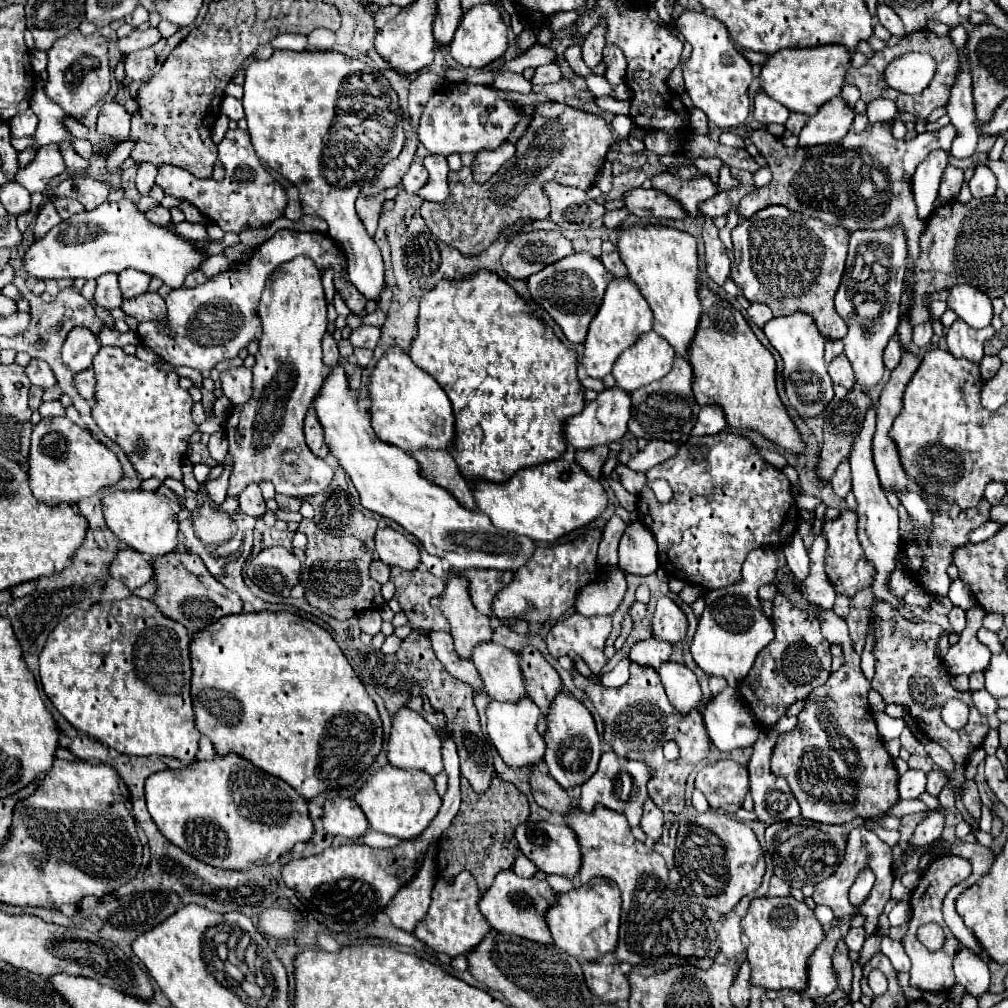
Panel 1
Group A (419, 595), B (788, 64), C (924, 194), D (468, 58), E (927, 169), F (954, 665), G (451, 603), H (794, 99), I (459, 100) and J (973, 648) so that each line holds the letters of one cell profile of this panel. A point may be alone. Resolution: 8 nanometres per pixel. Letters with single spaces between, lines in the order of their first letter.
A
B H
C E
D
F J
G
I

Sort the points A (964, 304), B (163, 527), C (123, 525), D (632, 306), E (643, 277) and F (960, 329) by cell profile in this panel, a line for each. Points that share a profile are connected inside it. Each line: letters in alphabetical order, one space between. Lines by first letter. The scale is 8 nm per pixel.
A
B C
D
E
F

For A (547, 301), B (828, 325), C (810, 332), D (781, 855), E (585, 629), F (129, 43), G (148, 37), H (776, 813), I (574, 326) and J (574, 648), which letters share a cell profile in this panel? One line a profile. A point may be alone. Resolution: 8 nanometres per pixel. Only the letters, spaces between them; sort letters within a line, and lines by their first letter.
A I
B
C
D
E J
F G
H

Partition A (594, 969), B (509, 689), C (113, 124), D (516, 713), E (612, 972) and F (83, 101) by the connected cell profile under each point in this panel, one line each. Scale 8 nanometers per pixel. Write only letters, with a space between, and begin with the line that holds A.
A E
B
C
D
F

